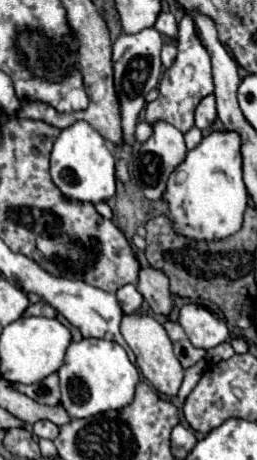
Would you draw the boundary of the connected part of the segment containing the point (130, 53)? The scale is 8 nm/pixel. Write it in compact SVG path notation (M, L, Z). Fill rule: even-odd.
M155 28L141 30L139 34L121 34L113 44L113 72L115 72L115 92L121 106L121 126L123 126L123 138L121 144L115 144L115 174L123 184L129 184L129 170L127 164L131 160L133 144L135 144L135 126L139 112L145 106L145 96L149 90L157 88L161 78L161 48L163 38Z

